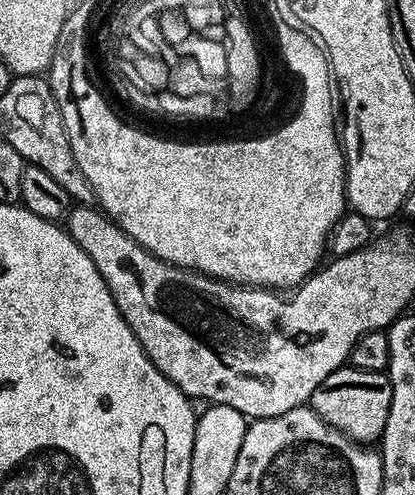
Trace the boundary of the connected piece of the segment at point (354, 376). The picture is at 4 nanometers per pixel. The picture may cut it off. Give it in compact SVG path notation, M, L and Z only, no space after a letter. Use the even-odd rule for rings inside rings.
M351 365L331 372L319 388L315 388L311 409L327 424L343 432L354 442L373 444L380 439L387 424L387 412L391 408L391 384L388 373L363 372Z

